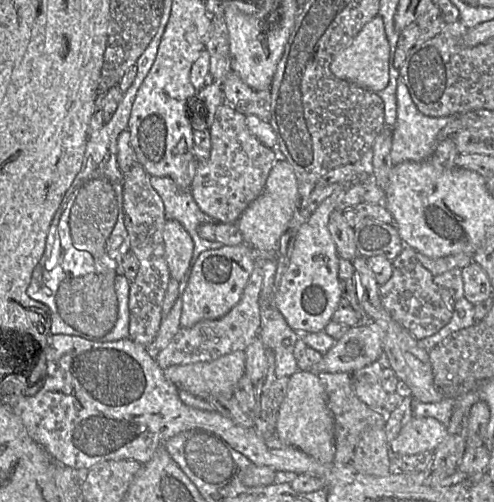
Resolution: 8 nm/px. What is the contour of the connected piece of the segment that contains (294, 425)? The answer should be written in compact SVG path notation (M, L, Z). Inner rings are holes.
M298 371L289 377L286 395L282 401L275 435L286 445L296 447L321 463L334 459L334 419L327 405L327 396L317 374Z

